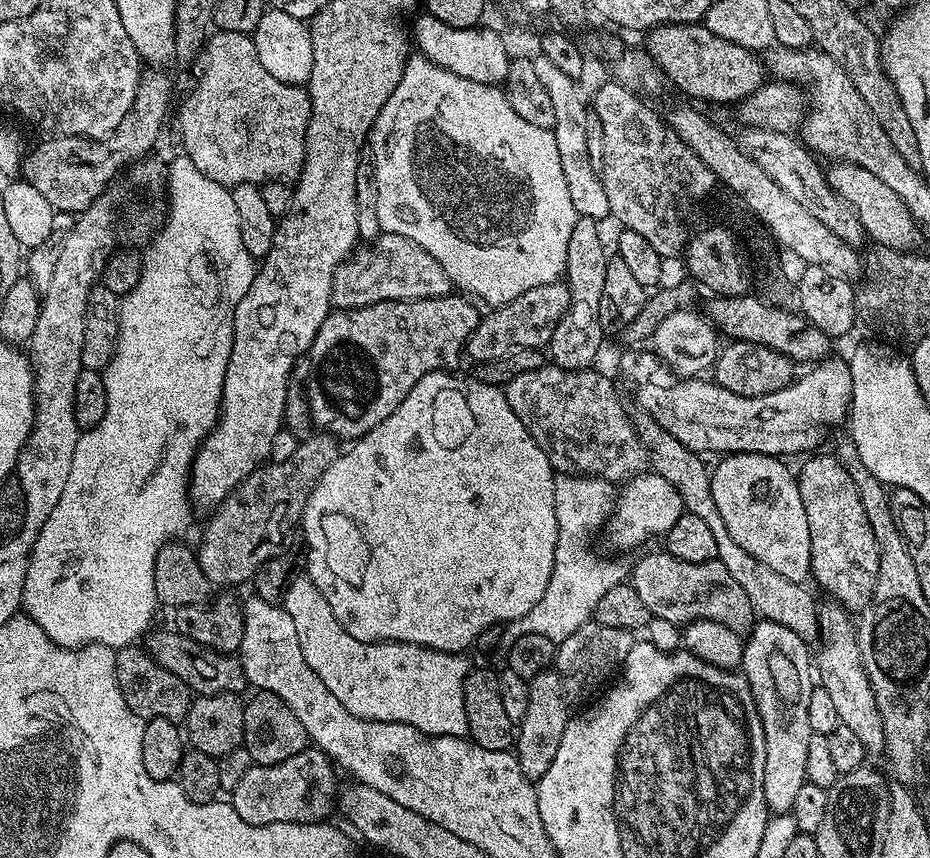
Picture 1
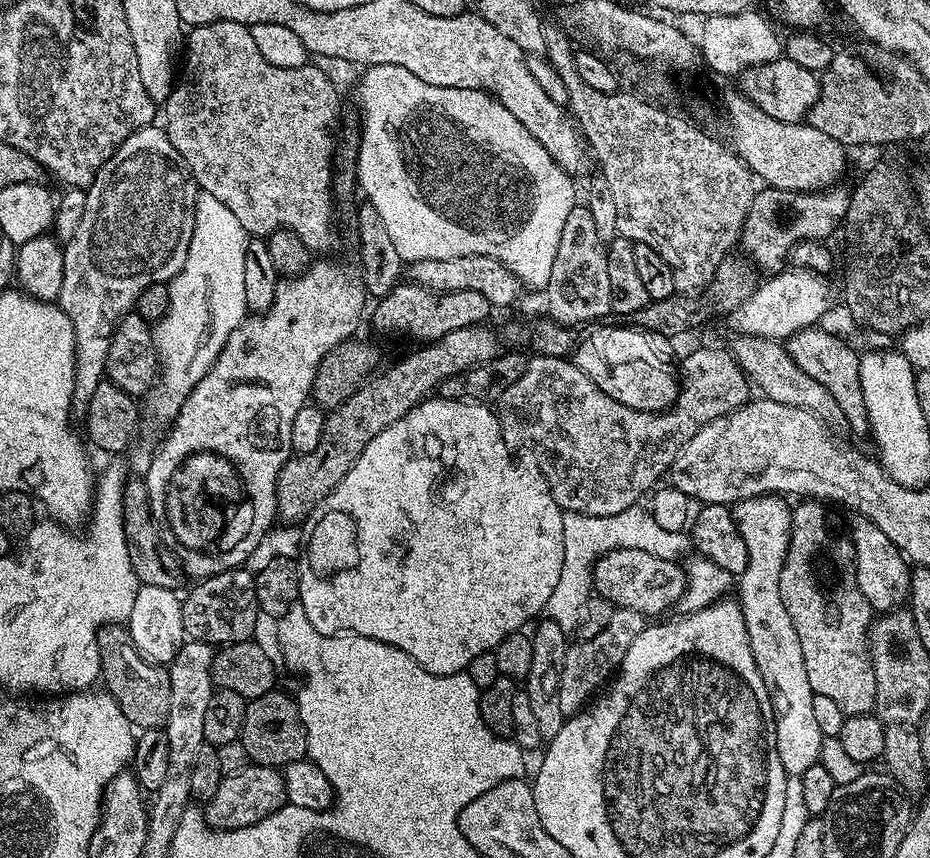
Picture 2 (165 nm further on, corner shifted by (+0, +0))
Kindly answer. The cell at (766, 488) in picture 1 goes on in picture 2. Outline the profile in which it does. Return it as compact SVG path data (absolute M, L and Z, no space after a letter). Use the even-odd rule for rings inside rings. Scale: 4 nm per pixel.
M769 494L741 500L735 505L736 525L746 542L748 555L748 569L738 576L738 603L746 622L758 674L762 674L762 682L766 682L776 715L778 758L782 758L782 766L789 776L799 777L819 761L825 736L822 730L818 730L818 721L814 719L814 693L806 678L802 642L798 642L794 622L790 622L790 614L786 614L780 593L780 571L790 546L792 529L792 508L784 500L787 499Z

